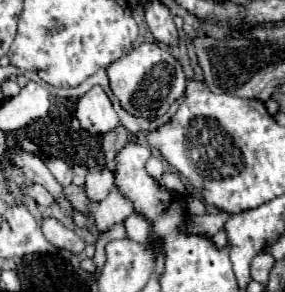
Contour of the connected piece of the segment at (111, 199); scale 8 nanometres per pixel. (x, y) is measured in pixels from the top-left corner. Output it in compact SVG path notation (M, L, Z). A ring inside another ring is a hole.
M114 185L114 187L110 189L108 197L98 203L94 217L96 217L98 229L100 229L100 231L106 231L106 229L110 229L114 223L124 221L124 219L126 219L128 215L132 215L132 213L134 213L134 207L132 207L130 199L124 197L122 191Z

